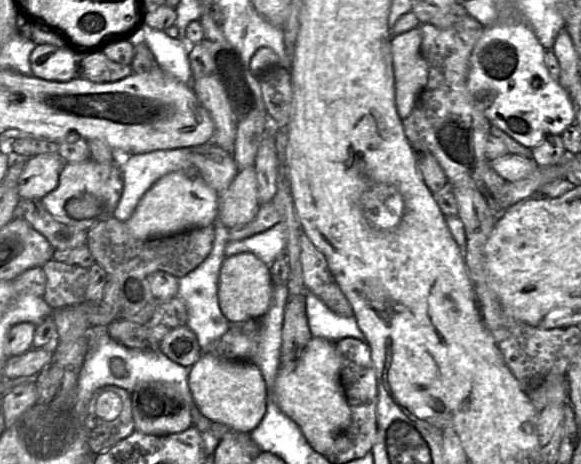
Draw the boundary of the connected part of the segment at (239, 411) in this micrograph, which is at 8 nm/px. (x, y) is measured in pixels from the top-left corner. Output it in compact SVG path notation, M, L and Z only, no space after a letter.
M202 353L191 367L189 388L201 414L235 431L251 433L266 412L266 382L259 366L251 362Z

